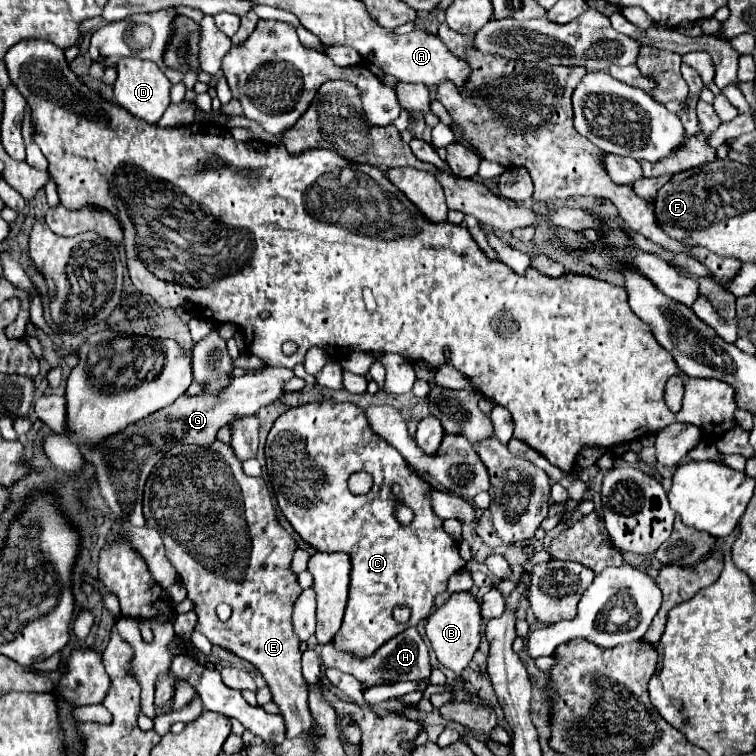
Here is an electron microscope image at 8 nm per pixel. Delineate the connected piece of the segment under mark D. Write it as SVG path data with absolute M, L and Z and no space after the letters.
M120 58L116 64L116 70L118 70L118 78L112 86L116 104L120 104L132 116L148 124L156 124L170 104L170 82L164 76L164 72L156 64L140 58Z

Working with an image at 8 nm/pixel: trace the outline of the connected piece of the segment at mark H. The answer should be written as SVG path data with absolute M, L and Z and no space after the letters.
M414 626L406 628L404 632L400 632L398 636L390 638L382 648L378 648L370 658L364 660L356 660L354 656L348 656L346 652L340 652L336 648L332 648L332 644L326 644L320 652L320 660L324 666L328 668L338 668L346 674L352 674L354 678L358 678L362 684L380 684L380 682L396 682L396 680L420 680L420 678L428 678L430 676L430 662L428 662L428 646L422 640L422 636L418 634L418 630Z

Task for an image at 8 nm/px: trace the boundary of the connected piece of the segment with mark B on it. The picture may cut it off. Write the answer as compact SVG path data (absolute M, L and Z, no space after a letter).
M456 592L448 598L446 604L436 608L426 622L426 638L432 644L432 650L436 652L436 658L440 664L450 668L452 672L460 674L472 660L474 652L480 646L480 628L482 628L482 616L480 616L480 606L474 600L470 592Z

